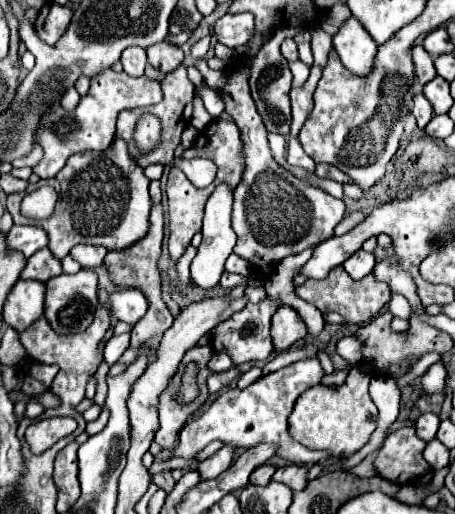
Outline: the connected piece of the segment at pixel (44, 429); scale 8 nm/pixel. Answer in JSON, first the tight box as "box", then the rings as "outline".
{"box":[25,417,77,451],"outline":[[[51,417],[33,421],[25,431],[25,441],[29,443],[31,451],[45,451],[55,445],[65,435],[77,429],[77,421],[73,417]]]}

